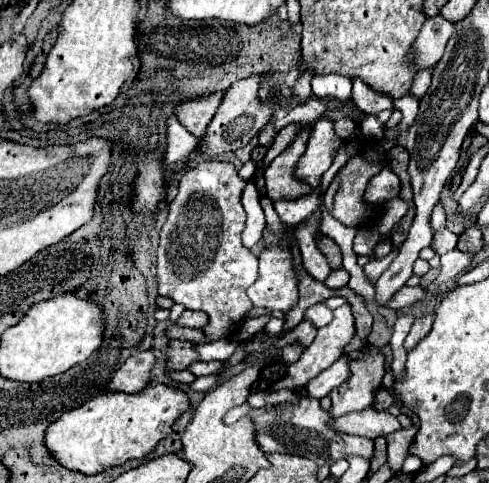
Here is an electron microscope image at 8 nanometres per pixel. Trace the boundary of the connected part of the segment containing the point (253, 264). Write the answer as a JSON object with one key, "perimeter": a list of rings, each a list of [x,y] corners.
{"perimeter":[[[174,116],[168,118],[168,152],[164,164],[168,168],[176,168],[176,164],[180,162],[182,170],[178,172],[178,196],[168,204],[170,214],[160,232],[160,246],[156,252],[156,278],[160,296],[170,296],[174,302],[184,304],[188,310],[206,312],[210,316],[210,322],[202,330],[210,340],[220,340],[224,336],[230,336],[232,330],[244,322],[246,312],[252,308],[246,290],[252,282],[256,282],[258,256],[252,254],[252,250],[244,248],[240,240],[246,224],[246,212],[242,206],[246,180],[240,178],[236,166],[230,162],[190,160],[190,156],[198,148],[198,142],[200,140],[190,134]]]}

